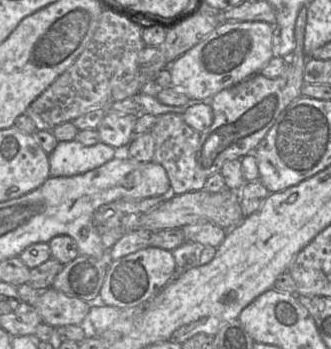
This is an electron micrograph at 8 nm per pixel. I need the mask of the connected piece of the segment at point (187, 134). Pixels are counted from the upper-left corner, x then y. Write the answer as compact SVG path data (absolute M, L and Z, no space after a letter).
M165 113L149 130L155 140L153 161L162 165L171 184L171 193L183 194L204 188L207 177L196 166L196 151L201 133L190 127L181 114Z

